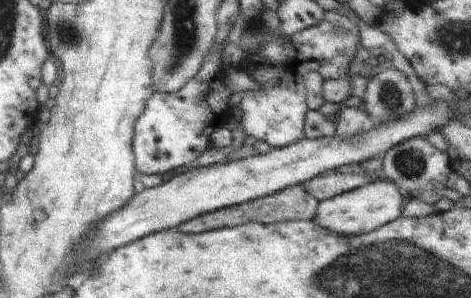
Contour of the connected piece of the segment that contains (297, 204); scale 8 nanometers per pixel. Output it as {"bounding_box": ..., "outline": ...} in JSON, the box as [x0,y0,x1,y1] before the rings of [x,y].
{"bounding_box":[176,183,319,235],"outline":[[[300,183],[300,185],[294,185],[294,187],[287,187],[286,189],[282,189],[282,191],[278,191],[278,193],[274,193],[274,195],[268,195],[241,204],[212,210],[190,221],[181,223],[176,229],[190,235],[214,231],[214,229],[238,227],[238,225],[250,223],[250,221],[254,221],[254,223],[264,223],[264,225],[274,225],[274,223],[280,223],[280,221],[314,220],[319,201],[312,193],[308,193],[308,191],[304,189],[304,184],[305,183]]]}

